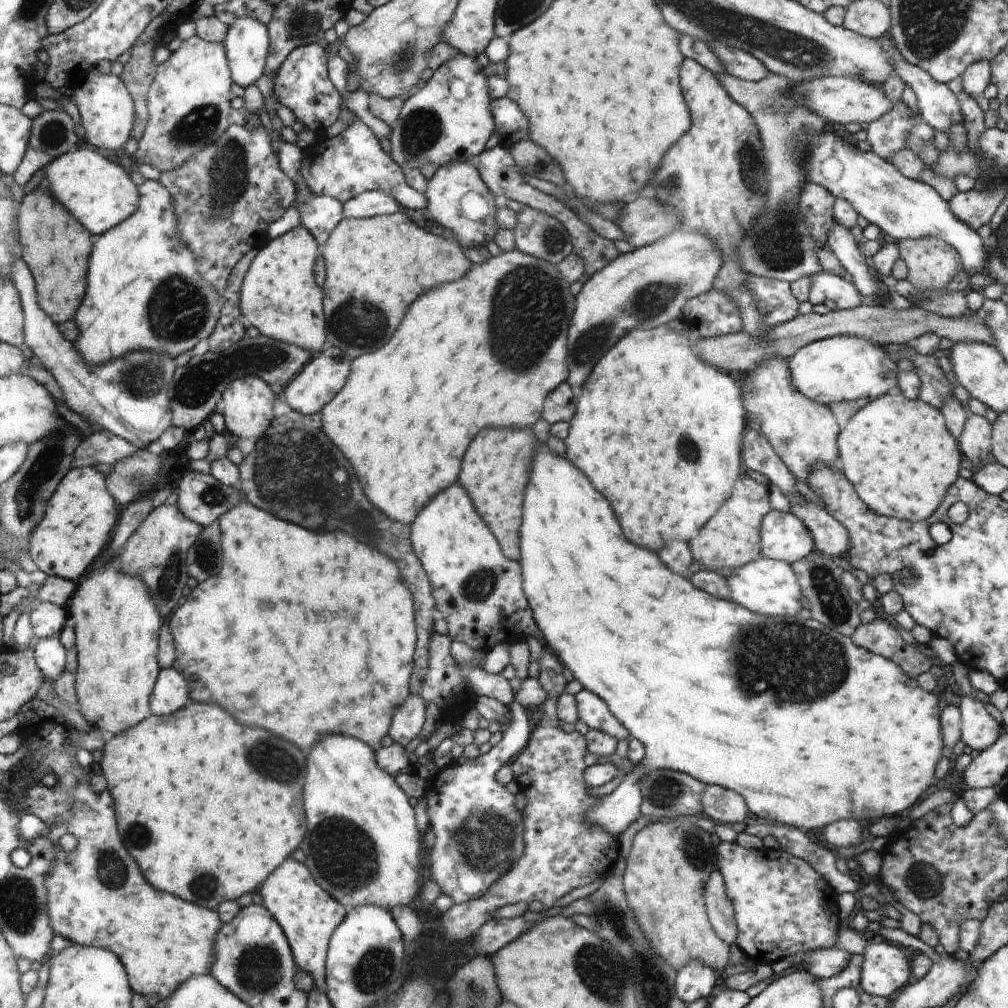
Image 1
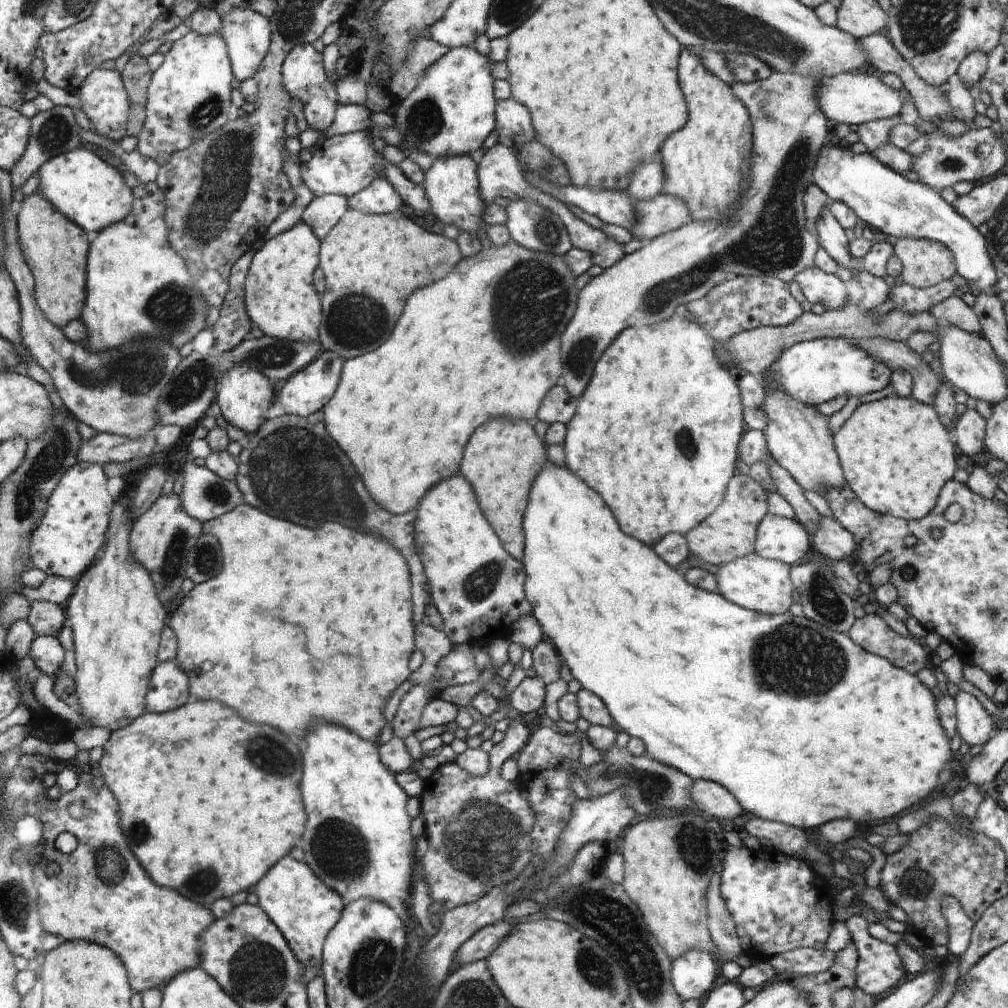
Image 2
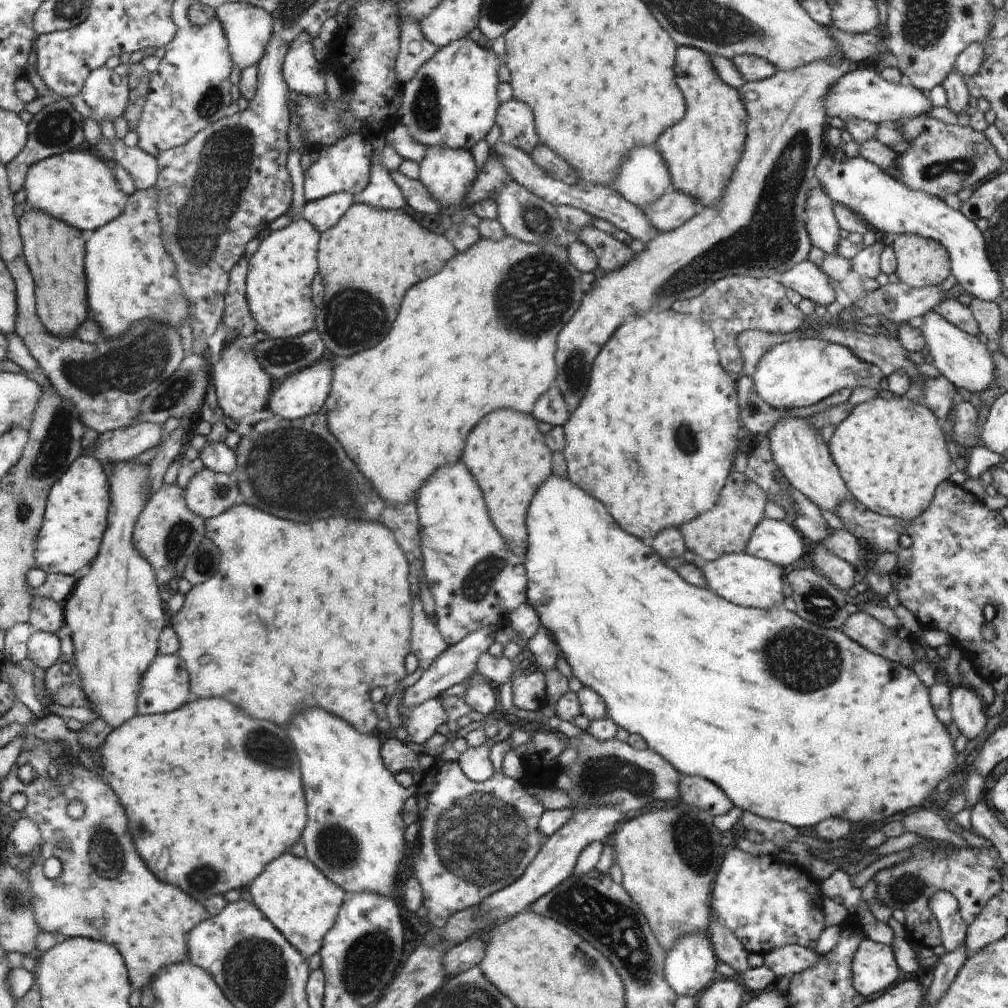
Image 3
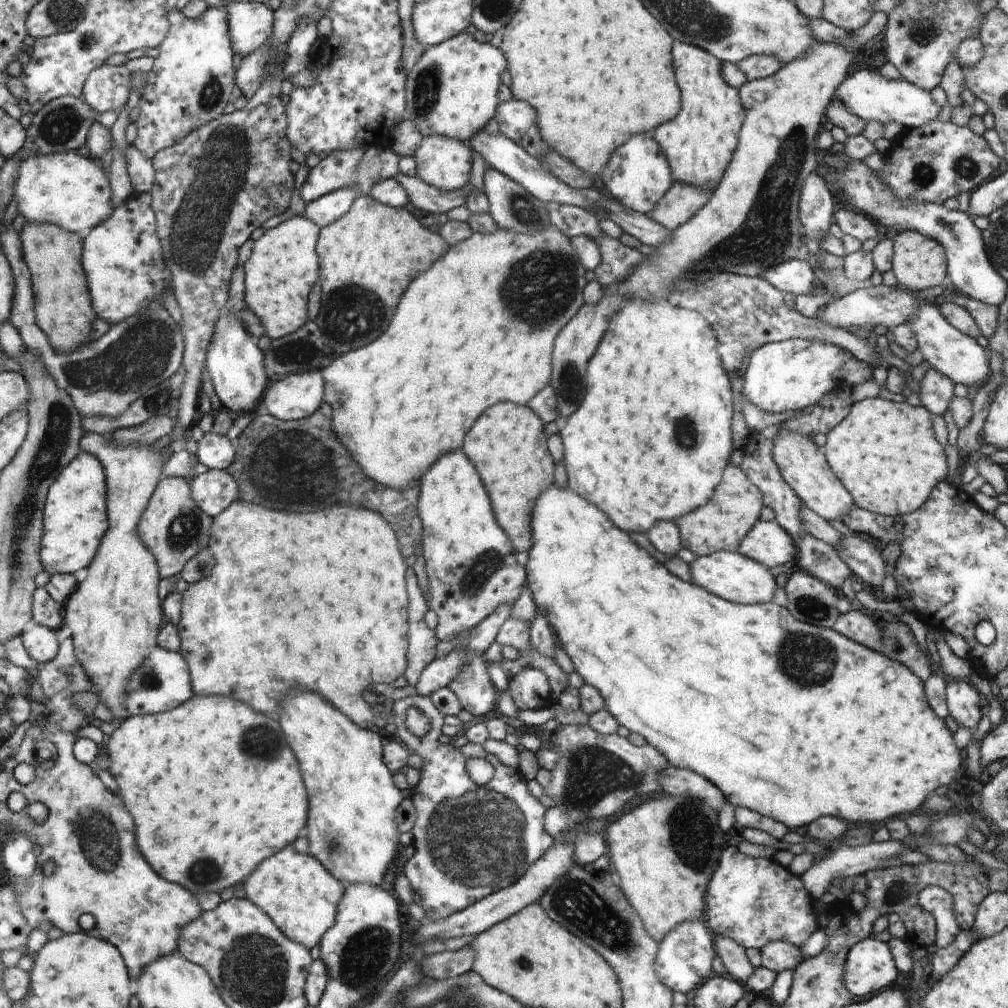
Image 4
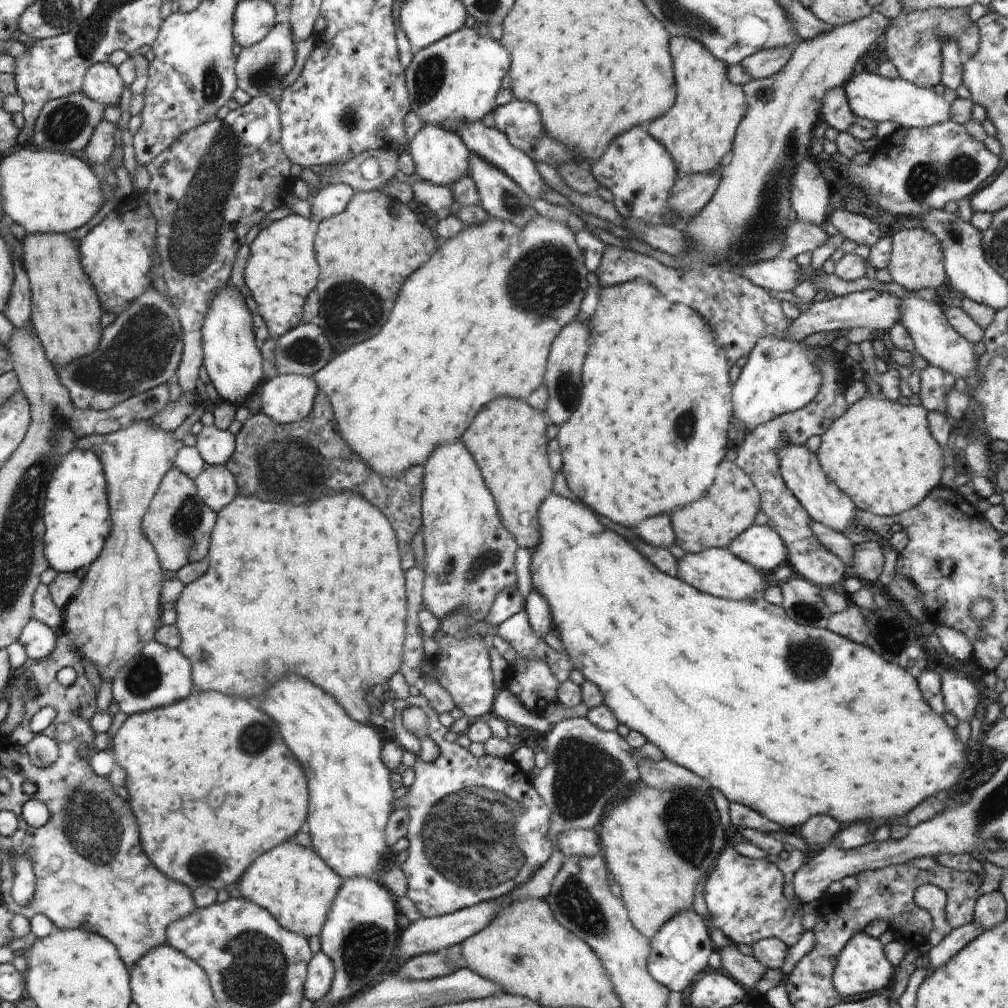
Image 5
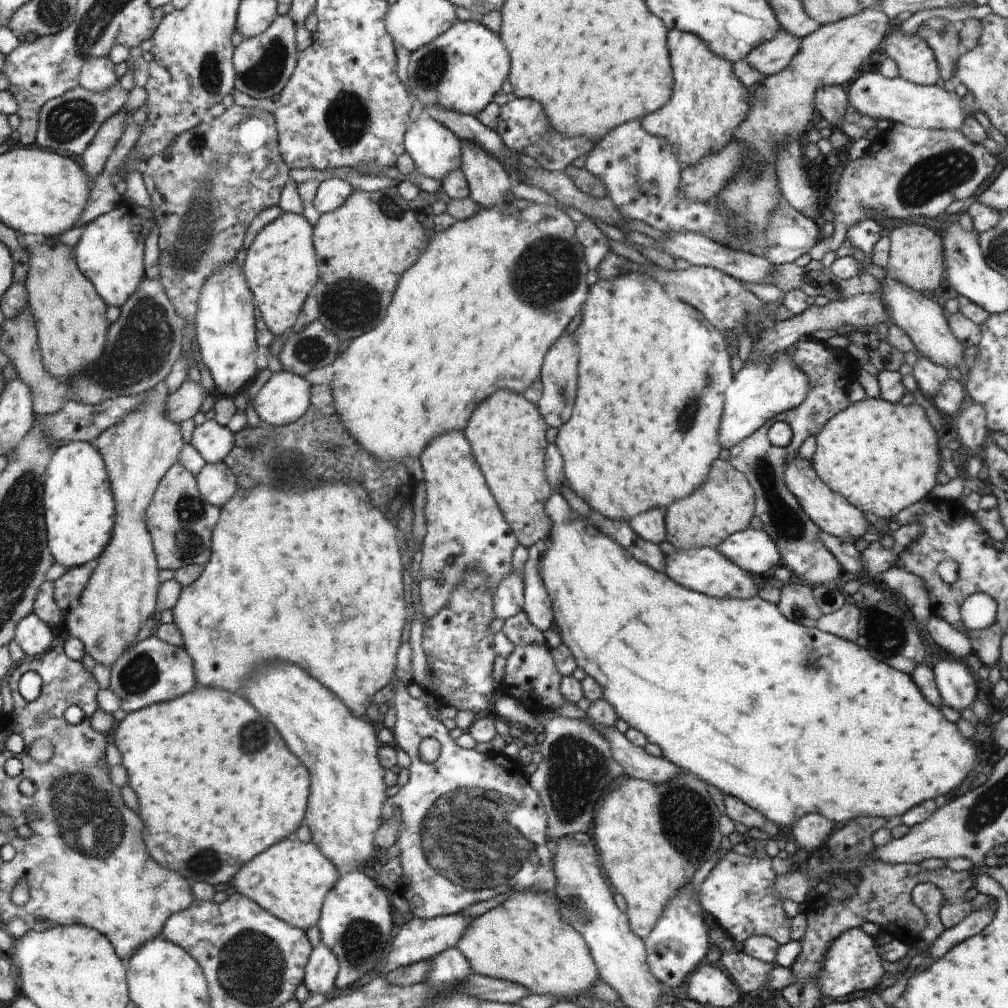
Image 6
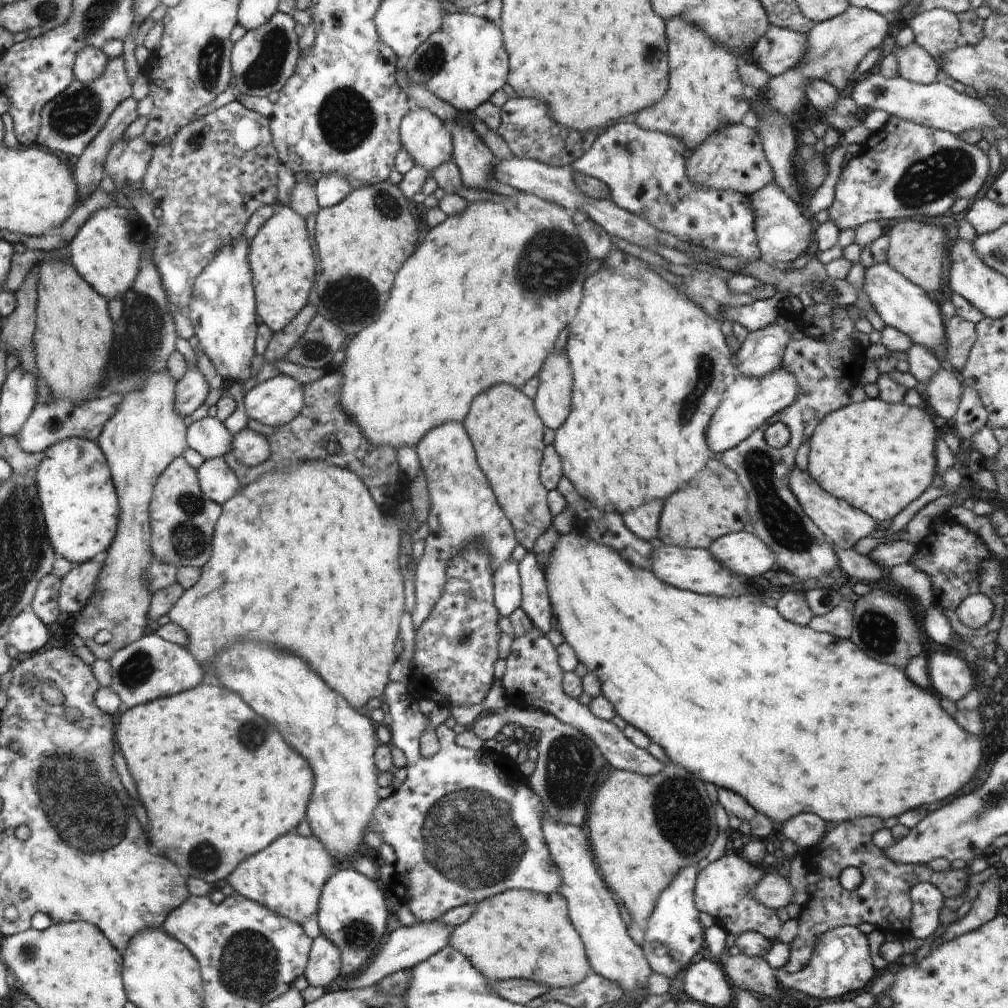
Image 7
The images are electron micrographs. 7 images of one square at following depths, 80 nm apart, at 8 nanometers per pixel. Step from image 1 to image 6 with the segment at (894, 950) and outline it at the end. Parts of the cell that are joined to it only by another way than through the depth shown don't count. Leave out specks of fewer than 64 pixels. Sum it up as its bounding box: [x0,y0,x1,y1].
[819,928,887,998]

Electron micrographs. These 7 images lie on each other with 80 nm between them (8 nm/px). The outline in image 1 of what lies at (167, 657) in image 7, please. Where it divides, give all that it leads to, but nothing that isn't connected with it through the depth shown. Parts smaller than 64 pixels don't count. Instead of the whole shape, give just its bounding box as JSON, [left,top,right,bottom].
[149,666,189,716]

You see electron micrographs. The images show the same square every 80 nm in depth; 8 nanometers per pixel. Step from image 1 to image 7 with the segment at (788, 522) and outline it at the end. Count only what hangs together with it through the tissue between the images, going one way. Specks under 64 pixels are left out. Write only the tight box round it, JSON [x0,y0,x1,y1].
[707,530,776,579]

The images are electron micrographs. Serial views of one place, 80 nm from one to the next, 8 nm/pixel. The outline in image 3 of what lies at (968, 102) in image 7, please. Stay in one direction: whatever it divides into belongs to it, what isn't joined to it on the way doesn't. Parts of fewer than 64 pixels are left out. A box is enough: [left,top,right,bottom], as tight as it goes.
[824,67,932,125]

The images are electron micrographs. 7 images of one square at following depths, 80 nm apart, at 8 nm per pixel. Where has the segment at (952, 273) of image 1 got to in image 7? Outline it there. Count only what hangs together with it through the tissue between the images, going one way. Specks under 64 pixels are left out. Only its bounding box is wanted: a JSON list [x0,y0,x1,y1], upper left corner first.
[887,219,945,293]

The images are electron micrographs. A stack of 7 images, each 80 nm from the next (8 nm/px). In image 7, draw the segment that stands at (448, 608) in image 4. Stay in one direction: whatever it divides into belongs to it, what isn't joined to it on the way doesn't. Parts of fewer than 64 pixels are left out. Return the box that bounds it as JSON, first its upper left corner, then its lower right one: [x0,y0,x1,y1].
[411,423,519,630]

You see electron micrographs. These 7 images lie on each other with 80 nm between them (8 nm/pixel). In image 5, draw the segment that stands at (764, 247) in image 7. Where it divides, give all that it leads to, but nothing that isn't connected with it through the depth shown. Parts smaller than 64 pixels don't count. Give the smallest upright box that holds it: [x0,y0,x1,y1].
[779,216,831,259]

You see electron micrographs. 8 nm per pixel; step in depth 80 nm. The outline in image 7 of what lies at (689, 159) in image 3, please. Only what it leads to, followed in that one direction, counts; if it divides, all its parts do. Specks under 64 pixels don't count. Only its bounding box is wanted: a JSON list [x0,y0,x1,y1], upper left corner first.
[633,17,751,152]

